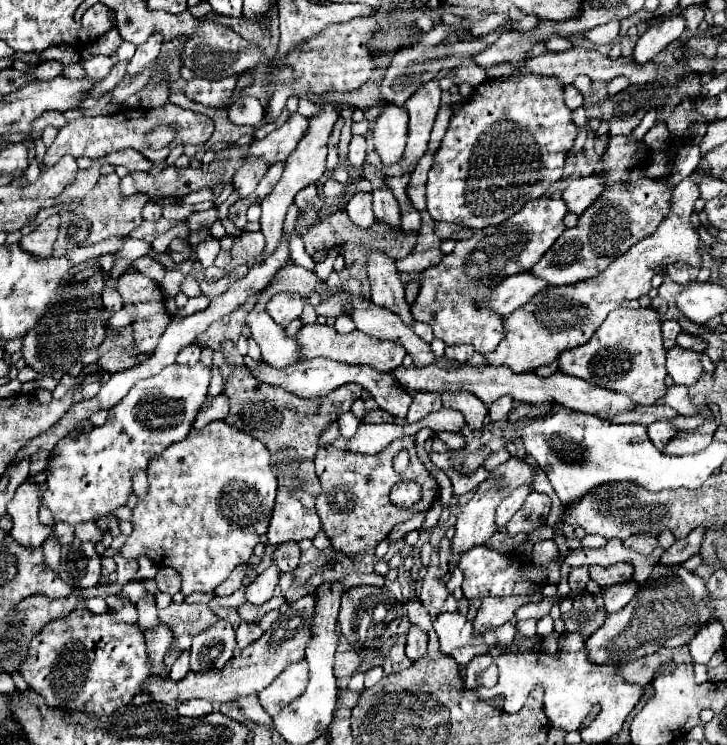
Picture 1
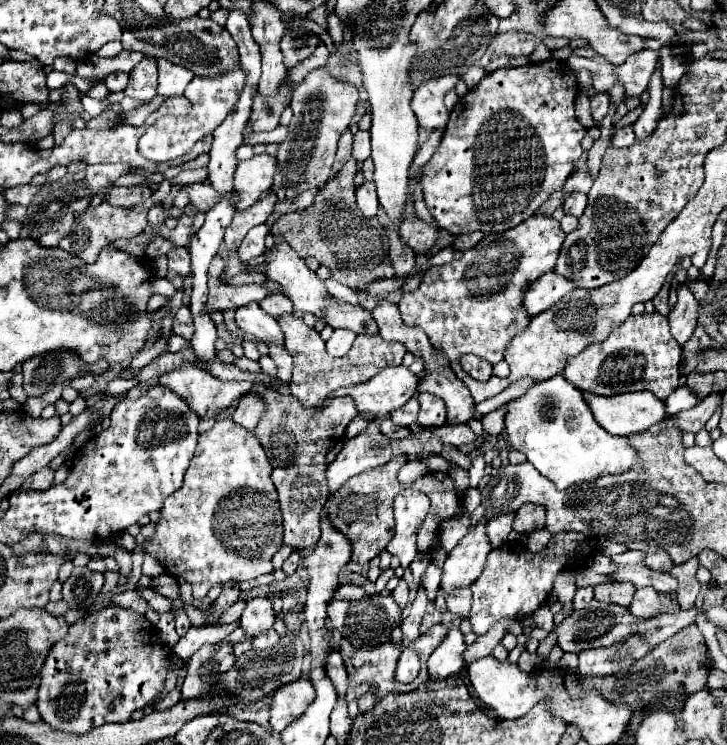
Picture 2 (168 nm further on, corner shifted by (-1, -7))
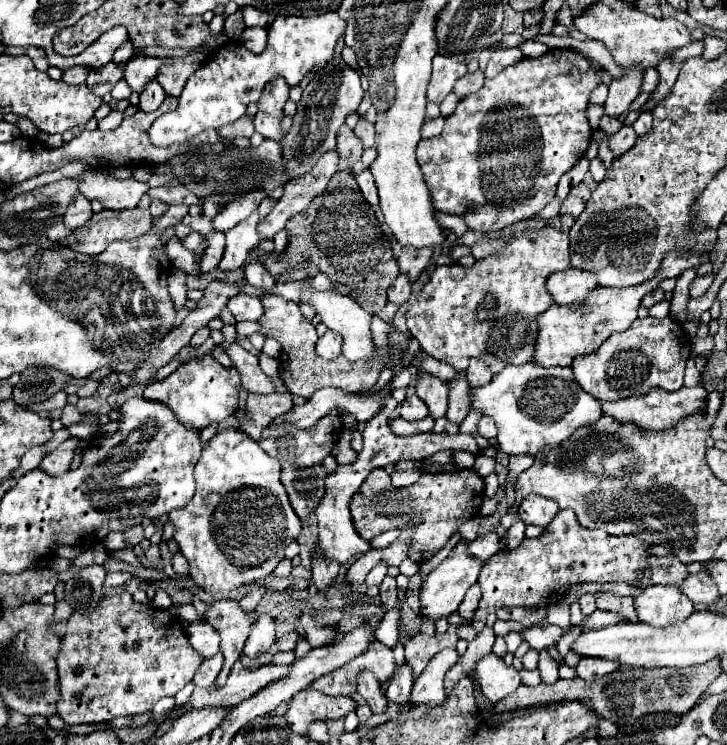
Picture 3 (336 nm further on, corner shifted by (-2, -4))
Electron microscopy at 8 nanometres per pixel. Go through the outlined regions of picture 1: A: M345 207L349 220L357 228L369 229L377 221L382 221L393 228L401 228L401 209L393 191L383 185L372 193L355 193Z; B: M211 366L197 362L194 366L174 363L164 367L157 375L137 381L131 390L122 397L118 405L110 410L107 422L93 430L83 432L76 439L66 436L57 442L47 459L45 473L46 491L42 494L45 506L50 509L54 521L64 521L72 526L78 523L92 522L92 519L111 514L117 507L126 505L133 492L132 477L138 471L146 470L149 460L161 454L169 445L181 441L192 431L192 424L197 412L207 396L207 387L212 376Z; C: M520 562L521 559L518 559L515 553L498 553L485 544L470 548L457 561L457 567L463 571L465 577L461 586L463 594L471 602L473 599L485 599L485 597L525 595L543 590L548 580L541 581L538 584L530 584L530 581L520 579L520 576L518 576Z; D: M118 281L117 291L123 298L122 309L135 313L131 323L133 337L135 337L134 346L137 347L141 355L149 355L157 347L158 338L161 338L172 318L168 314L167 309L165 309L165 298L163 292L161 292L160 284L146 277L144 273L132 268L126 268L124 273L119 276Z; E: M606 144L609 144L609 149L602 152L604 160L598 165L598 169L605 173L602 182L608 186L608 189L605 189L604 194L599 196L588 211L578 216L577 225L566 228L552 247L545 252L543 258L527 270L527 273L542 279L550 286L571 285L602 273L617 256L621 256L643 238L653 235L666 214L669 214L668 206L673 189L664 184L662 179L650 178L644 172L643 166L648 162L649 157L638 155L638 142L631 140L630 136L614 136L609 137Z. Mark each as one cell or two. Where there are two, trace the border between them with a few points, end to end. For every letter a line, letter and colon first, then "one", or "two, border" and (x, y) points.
A: two, border (372, 193), (372, 211), (378, 220)
B: one
C: one
D: one
E: one

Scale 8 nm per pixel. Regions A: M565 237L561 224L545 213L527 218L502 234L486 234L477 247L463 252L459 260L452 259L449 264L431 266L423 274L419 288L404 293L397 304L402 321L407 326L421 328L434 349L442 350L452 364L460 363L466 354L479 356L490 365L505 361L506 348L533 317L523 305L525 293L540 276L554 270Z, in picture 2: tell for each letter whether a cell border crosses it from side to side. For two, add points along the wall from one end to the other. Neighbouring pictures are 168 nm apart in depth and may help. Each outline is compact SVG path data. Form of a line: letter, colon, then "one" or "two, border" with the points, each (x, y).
A: one

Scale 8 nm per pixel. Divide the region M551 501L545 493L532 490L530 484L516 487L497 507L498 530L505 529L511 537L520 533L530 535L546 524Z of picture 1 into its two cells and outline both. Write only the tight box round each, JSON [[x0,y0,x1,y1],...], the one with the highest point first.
[[496,484,532,530],[504,490,551,537]]

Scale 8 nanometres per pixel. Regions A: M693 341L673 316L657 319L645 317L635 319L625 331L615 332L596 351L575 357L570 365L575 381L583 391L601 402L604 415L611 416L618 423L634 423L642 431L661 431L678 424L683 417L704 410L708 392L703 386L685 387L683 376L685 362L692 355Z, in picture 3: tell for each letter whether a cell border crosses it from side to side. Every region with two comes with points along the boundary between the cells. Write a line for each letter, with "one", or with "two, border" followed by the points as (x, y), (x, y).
A: two, border (683, 386), (674, 391), (653, 387), (641, 394), (634, 393), (622, 399), (600, 401)

